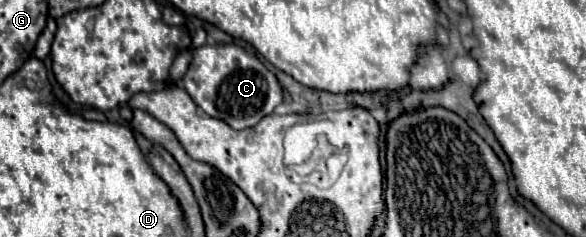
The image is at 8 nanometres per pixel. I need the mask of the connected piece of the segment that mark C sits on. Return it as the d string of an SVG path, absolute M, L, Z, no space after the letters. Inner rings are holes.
M203 45L195 49L183 77L183 87L209 117L221 119L233 129L257 125L283 101L283 89L277 77L255 55L245 53L237 45Z

